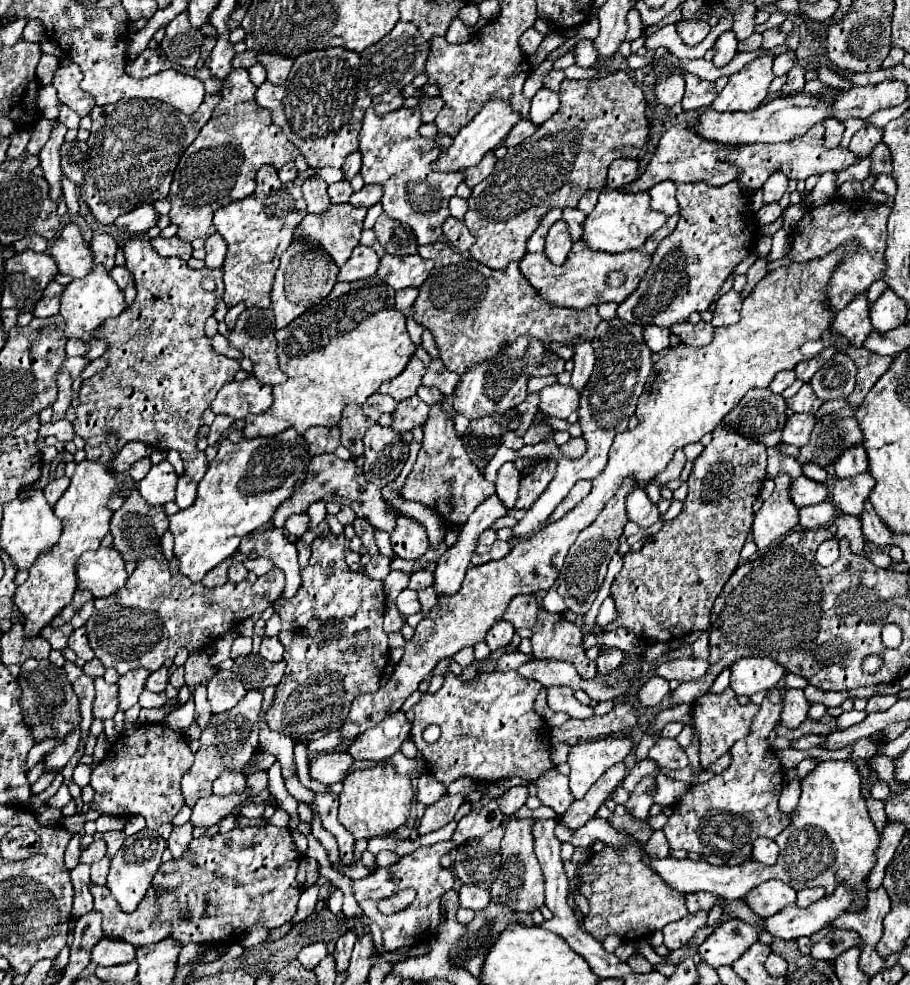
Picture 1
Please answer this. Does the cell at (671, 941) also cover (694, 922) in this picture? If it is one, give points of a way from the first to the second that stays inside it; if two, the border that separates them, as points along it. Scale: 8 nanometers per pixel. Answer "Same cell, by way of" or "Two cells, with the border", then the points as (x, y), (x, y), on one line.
Same cell, by way of (683, 930)

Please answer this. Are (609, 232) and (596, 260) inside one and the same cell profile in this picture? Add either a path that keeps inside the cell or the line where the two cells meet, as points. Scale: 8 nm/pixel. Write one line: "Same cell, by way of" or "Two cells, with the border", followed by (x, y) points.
Two cells, with the border (583, 240), (590, 246), (590, 249), (595, 249), (596, 251), (603, 251), (606, 253), (613, 254), (633, 252), (633, 250), (642, 248)

